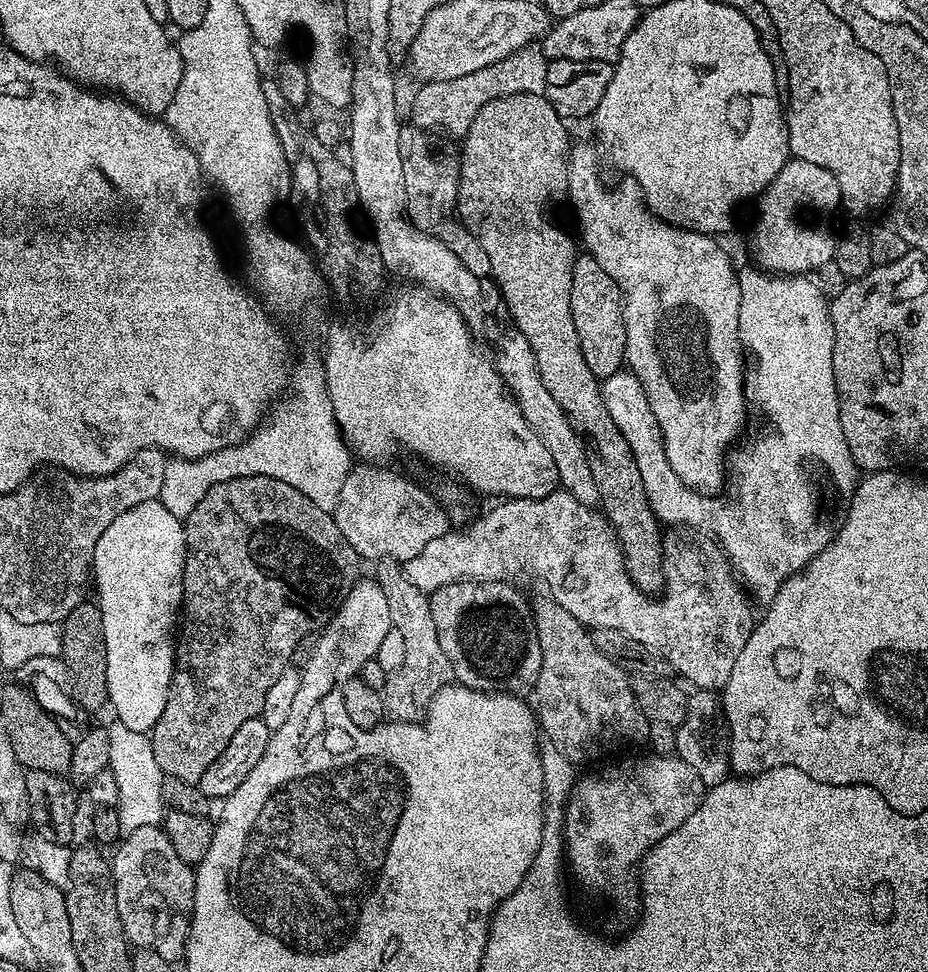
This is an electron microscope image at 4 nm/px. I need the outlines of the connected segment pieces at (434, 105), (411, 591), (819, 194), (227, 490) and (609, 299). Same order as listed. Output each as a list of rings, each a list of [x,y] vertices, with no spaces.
[[[543,47],[520,48],[514,54],[474,70],[474,74],[462,74],[462,78],[449,80],[429,80],[419,85],[416,97],[412,100],[412,116],[415,127],[428,132],[447,134],[452,138],[463,138],[470,130],[470,122],[491,100],[510,94],[543,94],[546,90],[546,70],[549,59]]]
[[[398,560],[375,561],[374,579],[379,584],[382,594],[386,594],[386,606],[390,606],[392,627],[402,634],[406,645],[405,658],[396,670],[390,672],[384,683],[382,695],[384,711],[392,720],[416,722],[428,711],[428,703],[434,694],[452,676],[452,667],[442,654],[442,642],[438,642],[438,630],[434,630],[434,618],[430,614],[429,597],[410,582],[404,573],[404,565]]]
[[[789,158],[782,166],[782,170],[778,170],[778,174],[774,178],[774,182],[770,182],[770,186],[766,191],[760,193],[758,197],[758,205],[760,209],[756,212],[756,229],[752,232],[752,256],[754,259],[755,267],[773,273],[778,276],[803,276],[805,274],[816,274],[819,268],[824,268],[833,263],[836,254],[836,241],[837,237],[832,236],[832,211],[837,207],[841,207],[842,201],[840,198],[840,187],[838,186],[838,178],[834,178],[834,174],[830,174],[830,170],[826,170],[822,166],[818,166],[814,162],[806,162],[805,160],[797,160]]]
[[[235,476],[210,486],[210,490],[206,490],[206,494],[202,494],[202,502],[198,502],[198,506],[194,506],[194,510],[190,510],[190,514],[183,517],[182,523],[184,525],[184,598],[182,601],[182,619],[178,624],[178,639],[174,644],[174,667],[170,690],[166,698],[166,710],[162,710],[162,718],[158,718],[158,722],[152,728],[150,739],[154,750],[154,765],[164,776],[182,778],[182,782],[199,784],[202,774],[206,774],[207,768],[210,767],[210,762],[214,762],[214,758],[218,758],[218,754],[222,754],[222,750],[226,750],[226,745],[230,743],[230,738],[234,738],[235,732],[245,722],[250,722],[259,717],[262,710],[262,702],[266,702],[266,693],[270,690],[271,684],[278,679],[278,674],[282,674],[282,670],[286,670],[293,663],[292,655],[301,647],[300,639],[304,635],[319,633],[332,621],[332,613],[336,611],[342,597],[356,585],[357,579],[361,575],[360,564],[362,565],[362,558],[356,553],[354,546],[350,546],[350,542],[346,542],[346,537],[342,534],[342,530],[338,530],[335,515],[329,509],[310,502],[310,498],[306,498],[306,494],[302,494],[302,490],[290,486],[290,482],[278,482],[278,478],[270,478],[269,476]]]
[[[577,255],[570,286],[570,314],[574,318],[574,330],[578,330],[578,346],[582,346],[582,358],[590,366],[590,374],[598,378],[613,376],[626,364],[626,322],[624,321],[624,297],[620,284],[598,266],[593,256]]]

